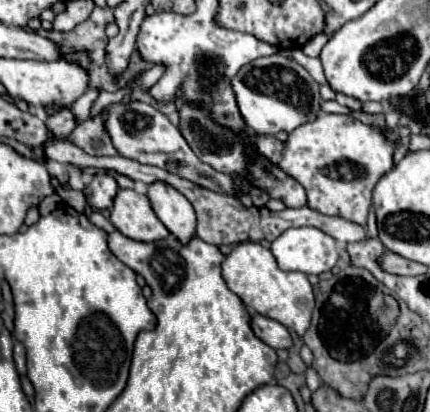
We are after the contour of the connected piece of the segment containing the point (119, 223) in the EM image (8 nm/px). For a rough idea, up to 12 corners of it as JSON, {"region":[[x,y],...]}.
{"region":[[116,194],[110,222],[138,242],[170,234],[154,214],[148,196]]}

